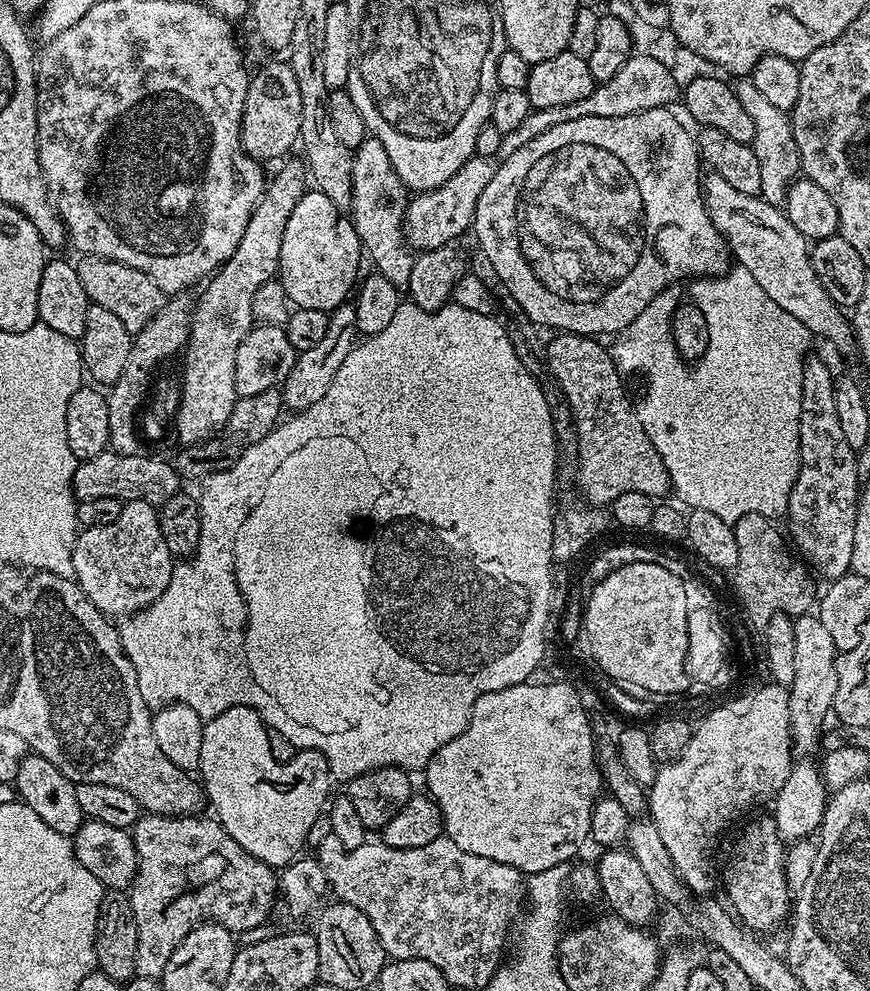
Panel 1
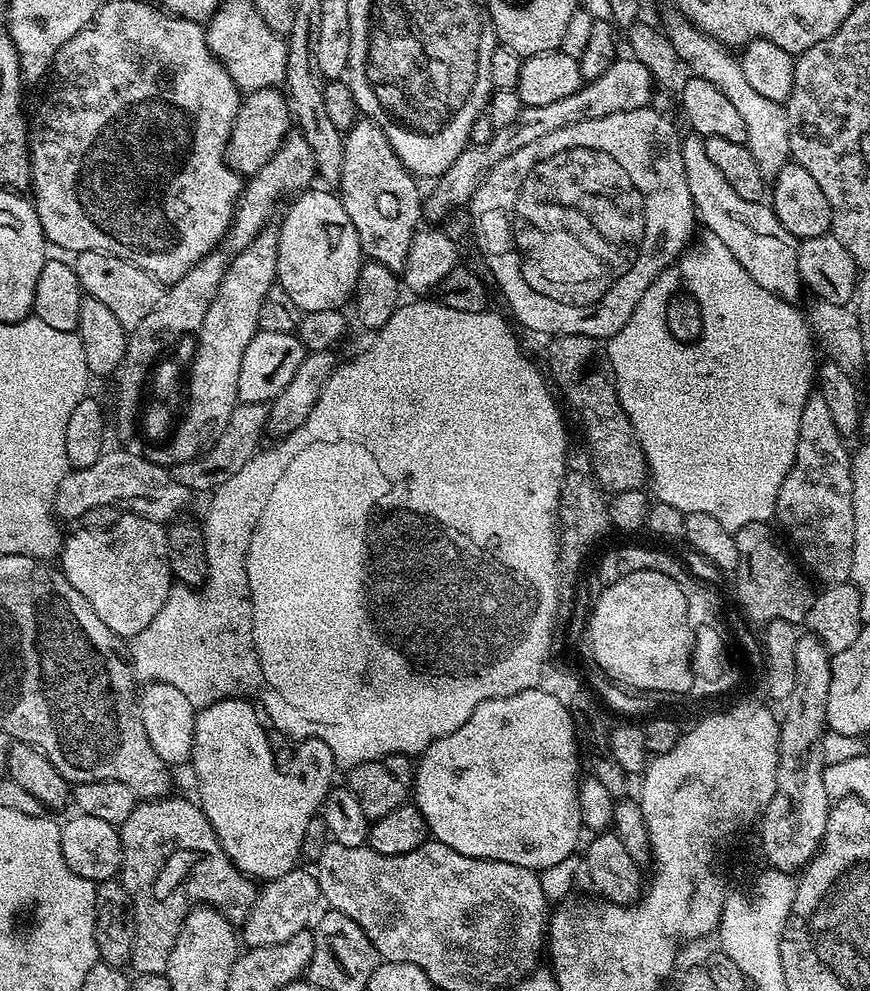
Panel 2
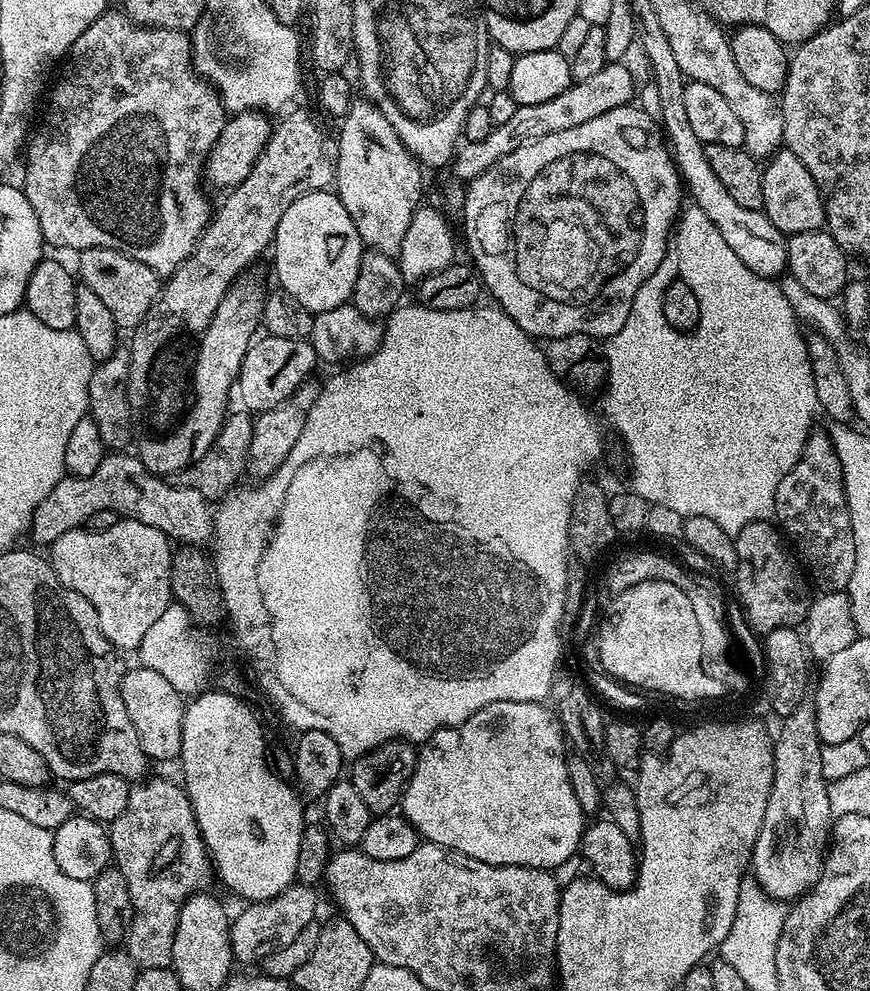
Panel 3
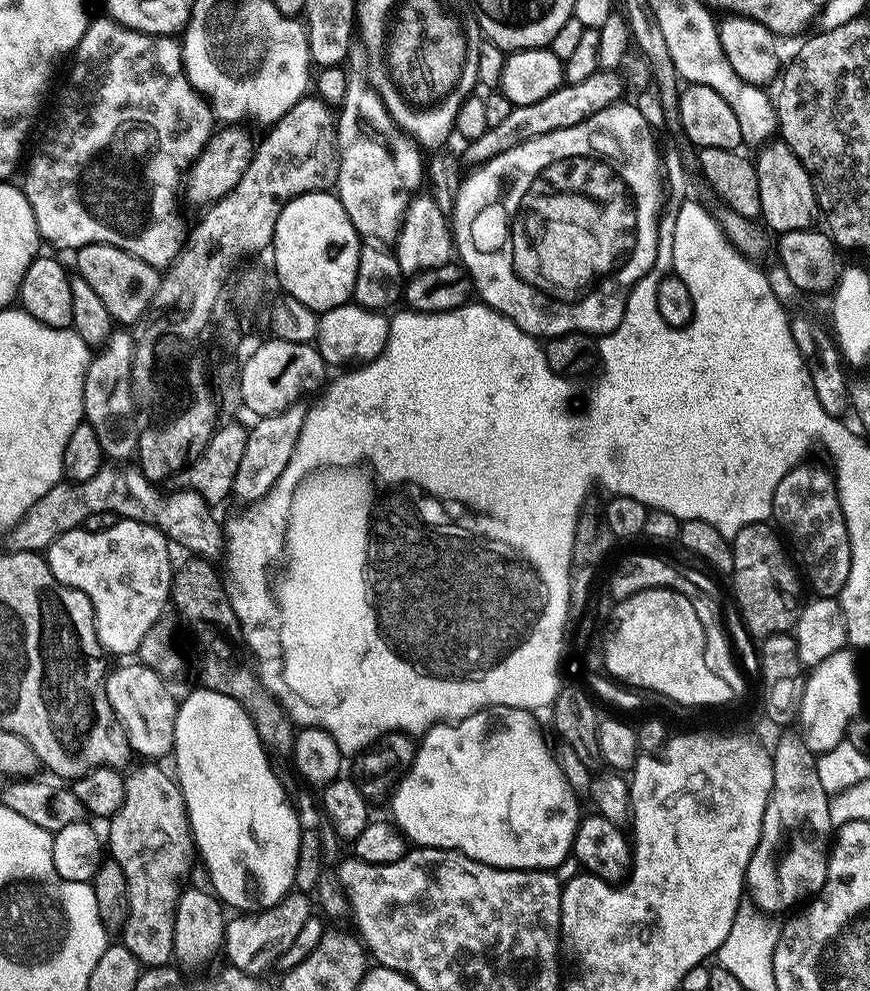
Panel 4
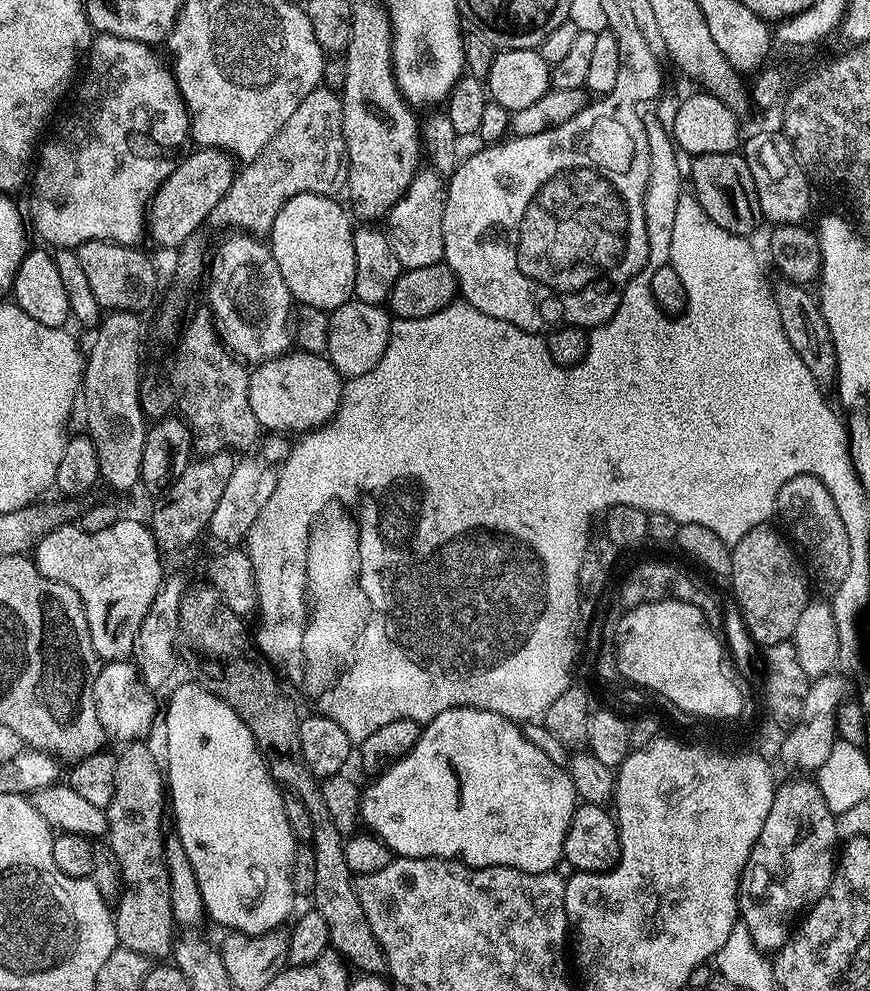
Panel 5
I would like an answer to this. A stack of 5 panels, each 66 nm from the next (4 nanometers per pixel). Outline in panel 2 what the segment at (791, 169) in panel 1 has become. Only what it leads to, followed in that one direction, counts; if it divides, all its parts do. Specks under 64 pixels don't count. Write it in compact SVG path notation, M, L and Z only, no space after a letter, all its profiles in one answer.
M675 10L669 12L666 33L673 43L674 50L677 51L679 63L685 69L688 67L687 71L691 75L706 78L706 82L714 82L714 86L718 86L718 90L726 94L727 100L738 109L738 114L742 114L742 119L746 122L746 144L750 154L754 154L754 162L758 162L758 170L762 178L765 182L775 180L781 170L788 165L792 155L787 107L778 102L770 102L770 98L756 93L751 88L750 82L746 82L746 74L742 74L739 59L729 49L705 32L697 30L679 12Z

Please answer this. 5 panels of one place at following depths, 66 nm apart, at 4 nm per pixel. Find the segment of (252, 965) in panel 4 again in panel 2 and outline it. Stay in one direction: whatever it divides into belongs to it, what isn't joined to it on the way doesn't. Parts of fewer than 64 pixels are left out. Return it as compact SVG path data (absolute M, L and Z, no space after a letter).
M294 867L286 874L267 881L259 889L256 904L242 925L242 940L248 948L274 946L278 942L286 942L313 923L317 915L316 903L319 905L322 897L315 871L308 869L307 872L303 867Z

